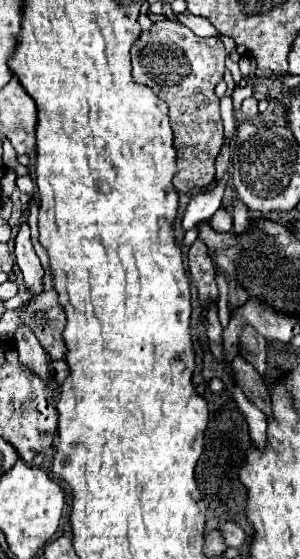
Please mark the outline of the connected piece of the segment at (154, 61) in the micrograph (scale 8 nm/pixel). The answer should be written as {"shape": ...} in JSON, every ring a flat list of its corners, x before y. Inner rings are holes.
{"shape":[[175,20,155,22,147,32,141,32,131,48,133,80,151,88,169,106,179,168,173,186,179,192,197,192,215,180,215,158,223,146,223,120,215,86,223,80,225,58,227,50,217,36,199,38]]}

